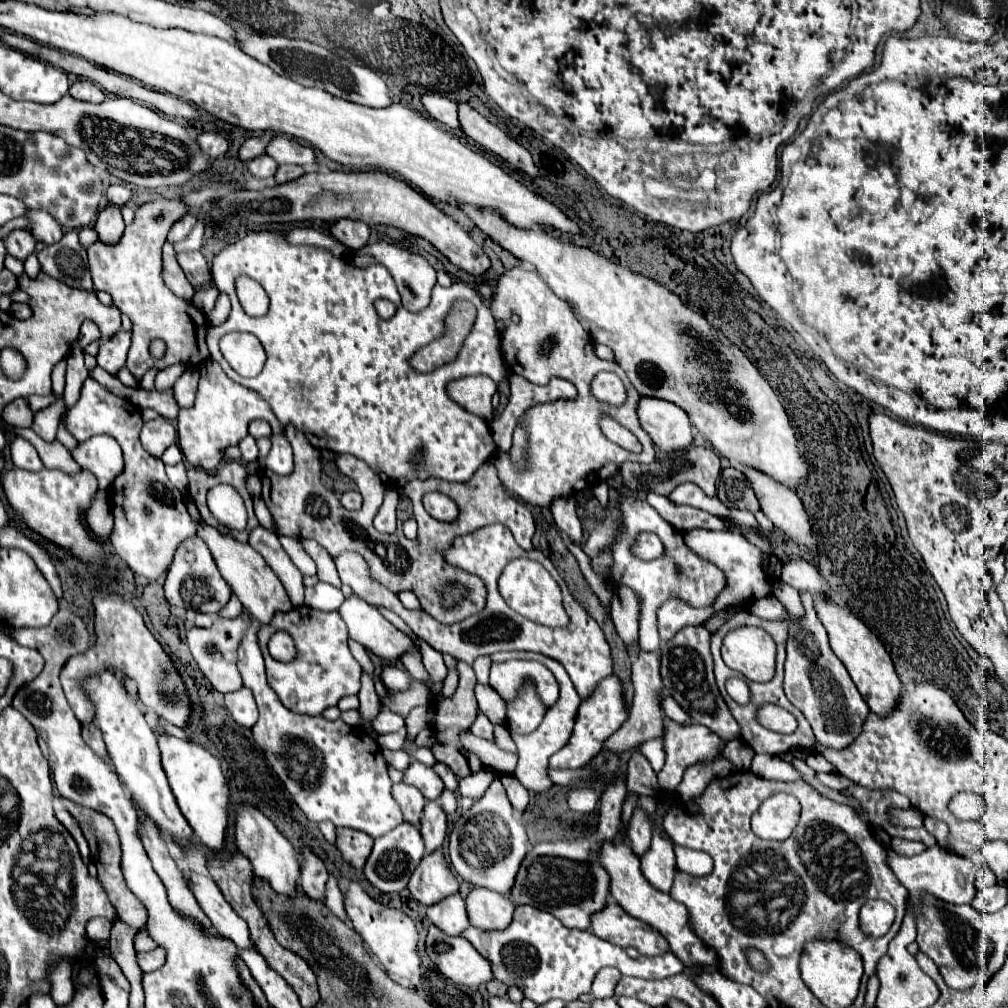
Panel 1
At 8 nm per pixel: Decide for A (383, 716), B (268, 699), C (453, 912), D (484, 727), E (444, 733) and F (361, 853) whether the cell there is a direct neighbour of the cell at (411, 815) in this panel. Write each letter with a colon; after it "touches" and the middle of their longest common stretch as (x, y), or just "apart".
A: apart
B: touches (397, 803)
C: apart
D: apart
E: apart
F: apart

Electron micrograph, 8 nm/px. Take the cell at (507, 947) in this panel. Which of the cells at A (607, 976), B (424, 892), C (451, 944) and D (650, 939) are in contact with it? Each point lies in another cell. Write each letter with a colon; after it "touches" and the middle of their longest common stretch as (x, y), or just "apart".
A: touches (600, 969)
B: apart
C: touches (479, 953)
D: touches (606, 940)

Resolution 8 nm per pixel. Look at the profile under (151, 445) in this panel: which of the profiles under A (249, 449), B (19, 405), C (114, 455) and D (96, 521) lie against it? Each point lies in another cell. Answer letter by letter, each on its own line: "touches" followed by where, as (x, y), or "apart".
A: apart
B: apart
C: apart
D: apart

